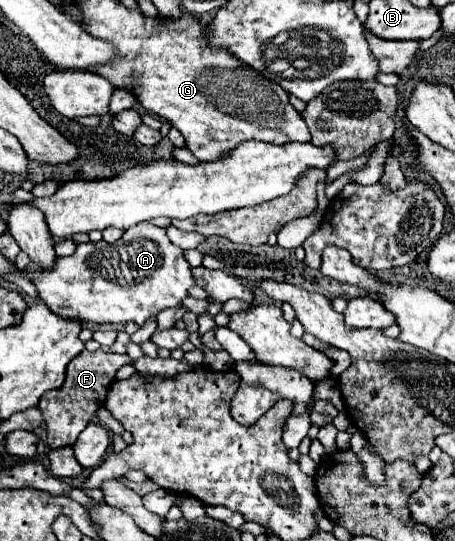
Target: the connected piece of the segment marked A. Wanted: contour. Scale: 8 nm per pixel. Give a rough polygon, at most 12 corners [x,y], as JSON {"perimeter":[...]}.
{"perimeter":[[162,227],[26,273],[62,319],[138,323],[194,285]]}

